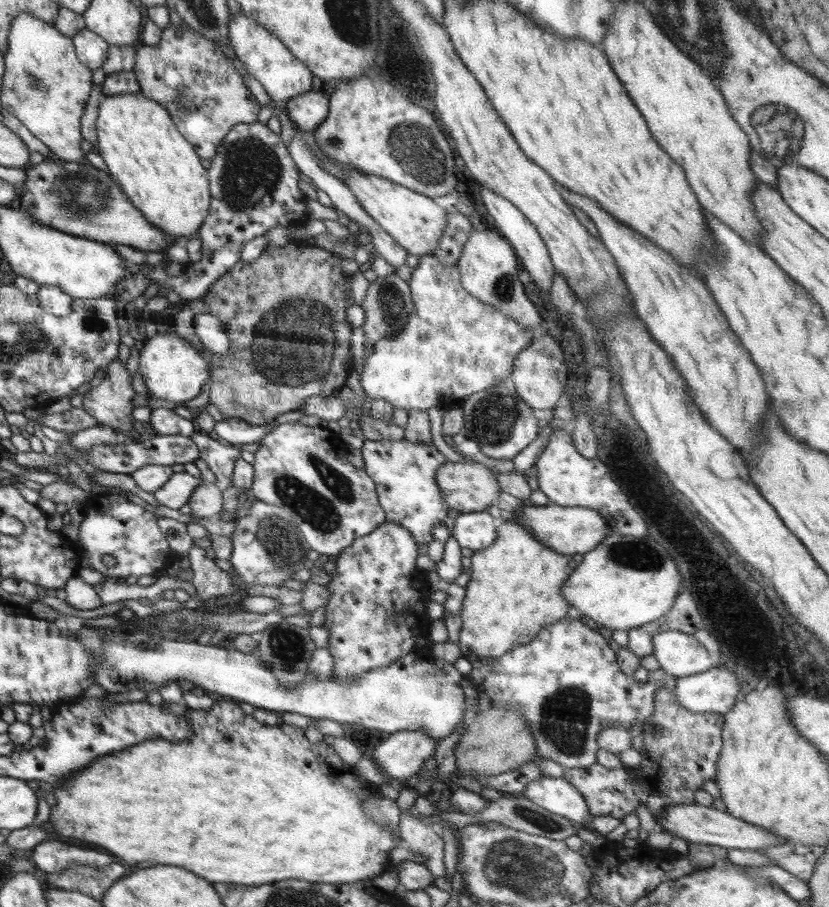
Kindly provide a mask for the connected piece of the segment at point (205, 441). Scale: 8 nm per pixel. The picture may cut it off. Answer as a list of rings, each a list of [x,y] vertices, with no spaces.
[[[199,431],[192,433],[190,437],[197,444],[199,458],[207,462],[210,470],[215,474],[214,484],[221,491],[228,488],[236,461],[241,458],[240,446],[222,445],[209,434]]]

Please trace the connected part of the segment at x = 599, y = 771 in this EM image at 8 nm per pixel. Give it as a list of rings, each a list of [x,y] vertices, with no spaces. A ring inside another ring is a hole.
[[[658,669],[650,672],[646,682],[660,682],[662,686],[654,693],[654,712],[637,732],[642,733],[644,745],[641,768],[622,766],[606,769],[595,763],[587,768],[565,768],[564,780],[569,780],[584,797],[588,812],[592,816],[613,816],[622,819],[635,812],[639,804],[646,804],[654,818],[659,817],[666,807],[694,804],[695,792],[702,789],[704,780],[713,780],[718,774],[718,760],[722,748],[722,725],[724,714],[692,712],[676,702],[674,688],[677,677]],[[655,726],[660,726],[661,736],[654,735]]]

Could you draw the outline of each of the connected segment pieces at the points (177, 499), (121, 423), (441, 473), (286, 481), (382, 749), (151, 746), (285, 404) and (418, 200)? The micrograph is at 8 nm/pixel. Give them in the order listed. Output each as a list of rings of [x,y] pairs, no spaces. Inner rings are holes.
[[[186,471],[174,473],[154,494],[156,500],[168,508],[179,510],[192,496],[194,489],[202,484],[198,479]]]
[[[120,359],[113,360],[106,369],[105,379],[93,389],[83,394],[82,408],[98,421],[98,424],[110,426],[124,436],[139,438],[132,423],[132,377]]]
[[[471,459],[462,462],[444,463],[436,471],[436,484],[440,489],[441,495],[445,503],[450,509],[458,510],[462,513],[472,513],[484,511],[486,507],[497,503],[498,493],[501,488],[497,483],[496,476],[498,472],[495,469],[488,469],[481,463],[476,463]]]
[[[289,423],[278,425],[258,442],[253,452],[253,483],[249,490],[262,502],[286,510],[312,550],[336,557],[359,536],[368,535],[387,520],[379,503],[375,482],[363,469],[354,467],[346,459],[348,447],[342,441],[342,435],[323,427]]]
[[[419,730],[398,731],[375,746],[370,757],[392,785],[404,785],[424,767],[425,760],[434,758],[437,742]]]
[[[218,700],[211,708],[206,710],[187,708],[183,714],[187,723],[194,731],[191,739],[184,739],[178,742],[164,740],[145,740],[136,746],[128,748],[130,752],[114,752],[113,755],[106,755],[106,760],[98,759],[91,764],[90,768],[77,772],[77,775],[70,775],[70,779],[64,779],[55,788],[56,805],[51,807],[49,824],[57,840],[66,842],[84,842],[84,840],[104,840],[104,842],[92,842],[86,846],[102,846],[108,852],[120,856],[126,864],[136,868],[150,868],[154,864],[172,864],[182,866],[196,876],[202,876],[210,882],[234,882],[234,884],[268,884],[276,880],[286,878],[300,878],[315,883],[357,883],[358,881],[373,879],[387,872],[392,866],[389,852],[392,848],[403,846],[398,832],[385,828],[385,824],[378,824],[365,815],[361,804],[370,797],[375,797],[388,791],[366,781],[361,777],[356,766],[349,766],[341,760],[332,747],[326,741],[310,743],[304,735],[305,729],[288,724],[278,726],[264,725],[257,721],[253,715],[245,714],[236,701]]]
[[[312,239],[292,240],[288,244],[282,246],[267,245],[262,251],[260,257],[252,262],[244,262],[239,260],[226,275],[223,275],[217,282],[214,282],[208,293],[202,298],[189,301],[185,305],[180,306],[180,311],[175,316],[175,332],[178,336],[184,337],[189,342],[194,342],[195,332],[193,320],[197,314],[209,314],[215,316],[223,331],[229,338],[228,352],[221,357],[213,355],[211,373],[210,373],[210,394],[209,402],[214,404],[222,413],[225,420],[237,419],[247,424],[256,426],[264,426],[264,424],[274,421],[278,416],[290,410],[298,410],[311,396],[327,397],[333,394],[346,384],[348,376],[355,370],[350,348],[350,335],[353,327],[346,321],[346,310],[349,305],[345,299],[345,294],[350,291],[352,275],[347,276],[340,266],[340,257],[336,253],[326,251],[312,242]]]
[[[321,158],[321,160],[324,169],[336,178],[340,178],[340,181],[354,193],[364,211],[409,254],[422,256],[435,250],[446,226],[448,209],[441,208],[429,196],[414,192],[401,184],[382,179],[380,176],[364,176],[358,172],[348,172],[346,168],[334,164],[332,159]]]

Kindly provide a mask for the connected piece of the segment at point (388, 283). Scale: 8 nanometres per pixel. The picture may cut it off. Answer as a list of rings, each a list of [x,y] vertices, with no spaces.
[[[396,272],[380,276],[370,283],[361,307],[365,314],[361,329],[365,332],[367,340],[375,344],[387,336],[396,336],[406,326],[408,316],[413,309],[411,290]]]

